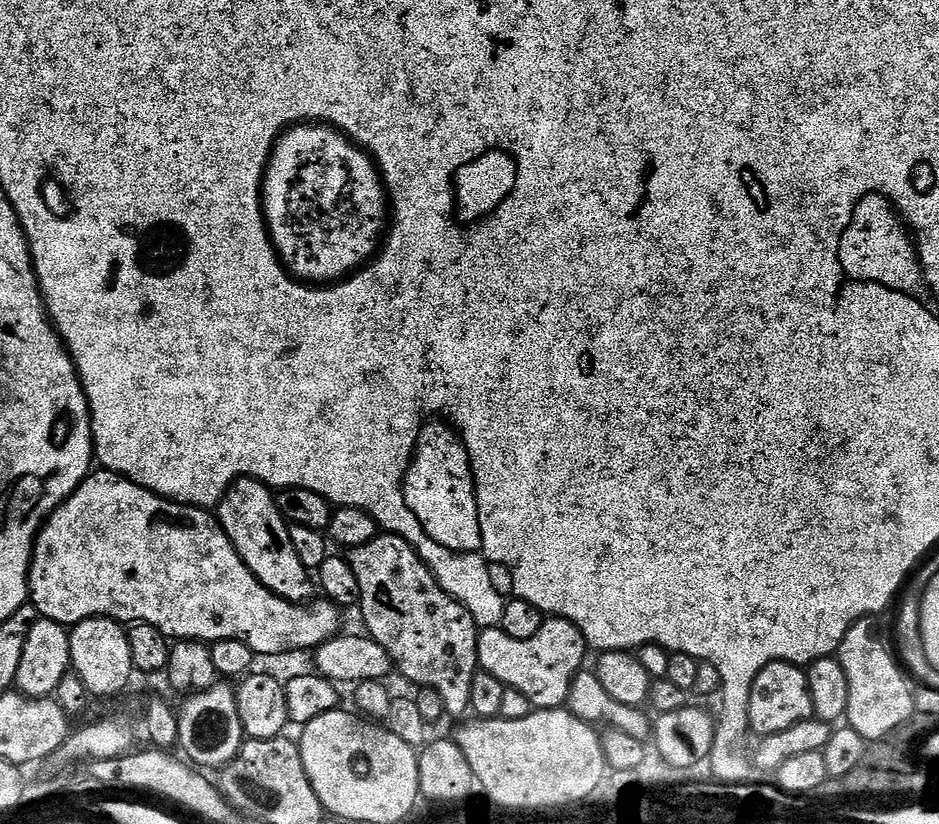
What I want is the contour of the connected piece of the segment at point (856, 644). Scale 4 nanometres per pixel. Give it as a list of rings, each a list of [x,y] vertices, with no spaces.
[[[866,619],[850,626],[846,638],[842,638],[838,653],[842,670],[846,670],[846,682],[850,682],[847,727],[858,730],[858,734],[862,734],[862,738],[869,742],[881,740],[914,716],[909,677],[890,651],[889,645],[887,648],[872,633],[872,624],[871,619]]]

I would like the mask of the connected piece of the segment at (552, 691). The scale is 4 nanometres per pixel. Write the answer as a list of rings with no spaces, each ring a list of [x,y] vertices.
[[[561,616],[545,619],[542,630],[538,630],[534,638],[510,638],[510,634],[506,634],[499,626],[483,629],[476,638],[479,667],[494,674],[494,678],[498,678],[505,688],[526,694],[536,710],[564,708],[567,705],[572,680],[585,667],[584,655],[589,655],[589,652],[578,626]]]

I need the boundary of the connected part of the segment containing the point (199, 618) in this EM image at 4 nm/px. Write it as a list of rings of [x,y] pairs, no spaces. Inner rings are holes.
[[[96,470],[93,471],[76,489],[74,494],[69,500],[65,500],[64,503],[59,504],[55,510],[48,515],[48,519],[44,521],[43,528],[40,529],[40,533],[36,535],[36,543],[32,546],[32,565],[28,571],[28,599],[30,601],[31,607],[35,608],[37,613],[45,620],[53,620],[59,624],[65,626],[75,626],[81,624],[84,620],[92,620],[96,616],[106,616],[110,620],[118,620],[121,624],[125,626],[131,626],[133,624],[149,624],[154,626],[160,631],[164,636],[171,638],[173,641],[177,640],[198,640],[201,642],[215,642],[217,640],[241,640],[246,642],[246,646],[250,646],[250,650],[257,657],[260,656],[284,656],[287,652],[304,652],[309,648],[309,650],[315,650],[324,644],[328,640],[332,640],[340,631],[340,616],[342,616],[341,609],[337,608],[335,604],[330,600],[323,598],[317,599],[315,602],[309,602],[307,604],[291,604],[289,600],[284,600],[281,596],[276,596],[272,593],[269,588],[264,584],[258,582],[258,578],[249,570],[247,566],[240,560],[240,555],[238,550],[234,550],[234,546],[230,542],[230,538],[226,535],[222,529],[220,529],[219,519],[211,511],[205,510],[203,508],[191,508],[188,504],[176,504],[173,500],[169,500],[162,496],[155,496],[150,490],[146,490],[142,486],[138,486],[134,482],[130,482],[125,476],[119,476],[113,472],[107,470]]]

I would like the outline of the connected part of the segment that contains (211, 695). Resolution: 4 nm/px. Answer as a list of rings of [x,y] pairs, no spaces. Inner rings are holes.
[[[217,682],[210,690],[202,690],[193,696],[183,697],[182,703],[176,712],[179,740],[178,748],[185,752],[187,763],[195,766],[200,770],[208,770],[206,768],[213,768],[219,770],[225,764],[231,764],[235,760],[237,754],[240,752],[241,746],[245,742],[244,727],[238,718],[238,704],[236,702],[236,689],[231,683]]]

